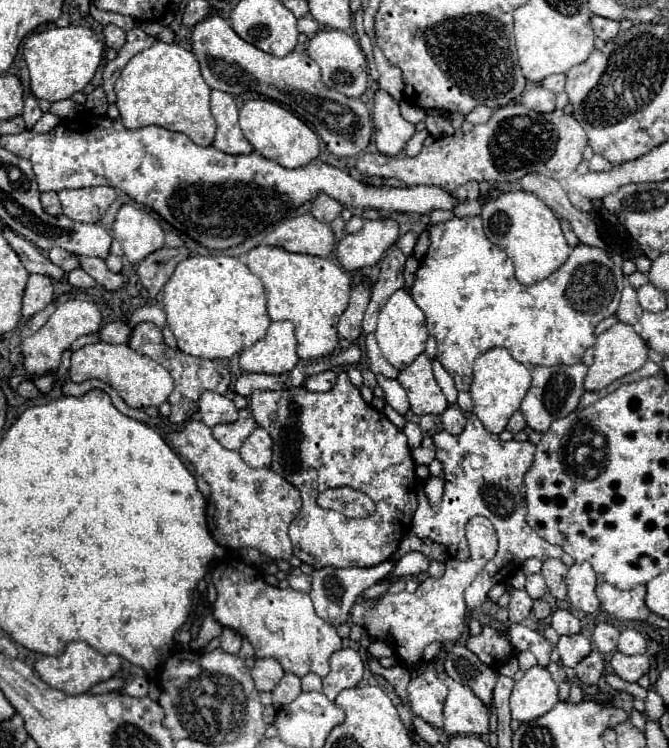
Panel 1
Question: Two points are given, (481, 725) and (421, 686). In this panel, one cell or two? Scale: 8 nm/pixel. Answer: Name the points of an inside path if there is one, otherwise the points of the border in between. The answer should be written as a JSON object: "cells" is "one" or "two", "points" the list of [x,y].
{"cells":"two","points":[[441,731],[444,726],[443,710],[448,696],[448,688],[447,685],[444,683],[444,678]]}

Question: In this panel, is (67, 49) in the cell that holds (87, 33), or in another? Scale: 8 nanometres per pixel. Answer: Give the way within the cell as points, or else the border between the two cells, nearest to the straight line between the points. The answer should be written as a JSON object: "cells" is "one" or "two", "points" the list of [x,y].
{"cells":"one","points":[[82,47]]}

